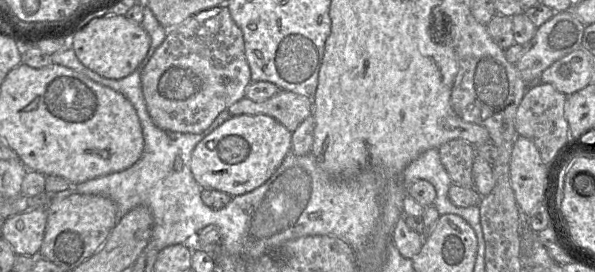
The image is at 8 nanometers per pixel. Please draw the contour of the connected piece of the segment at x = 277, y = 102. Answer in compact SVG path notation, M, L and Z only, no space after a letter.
M280 90L262 102L244 97L231 105L228 112L231 116L268 115L293 133L308 116L313 115L313 100L294 92Z

